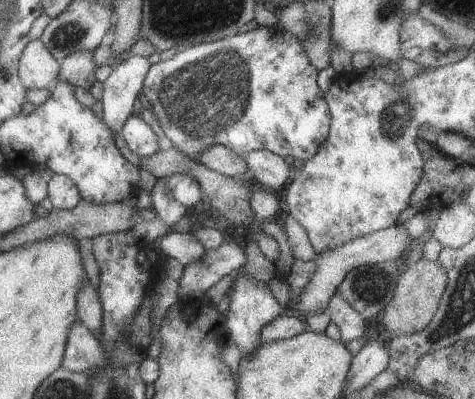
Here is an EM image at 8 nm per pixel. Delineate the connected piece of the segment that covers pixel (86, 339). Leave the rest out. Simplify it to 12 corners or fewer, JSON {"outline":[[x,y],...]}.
{"outline":[[78,319],[67,332],[60,366],[105,368],[99,340]]}

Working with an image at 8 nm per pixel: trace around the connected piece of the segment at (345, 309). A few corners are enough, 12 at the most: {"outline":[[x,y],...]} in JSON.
{"outline":[[337,288],[327,313],[344,344],[364,336],[367,323]]}

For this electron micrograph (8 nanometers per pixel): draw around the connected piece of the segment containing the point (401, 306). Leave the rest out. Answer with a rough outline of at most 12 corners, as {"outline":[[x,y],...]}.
{"outline":[[438,260],[402,262],[383,309],[385,330],[411,336],[439,306],[447,282]]}

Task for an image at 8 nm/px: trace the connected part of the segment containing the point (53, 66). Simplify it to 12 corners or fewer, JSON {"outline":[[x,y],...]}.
{"outline":[[40,39],[23,48],[17,74],[26,89],[46,89],[59,65]]}

